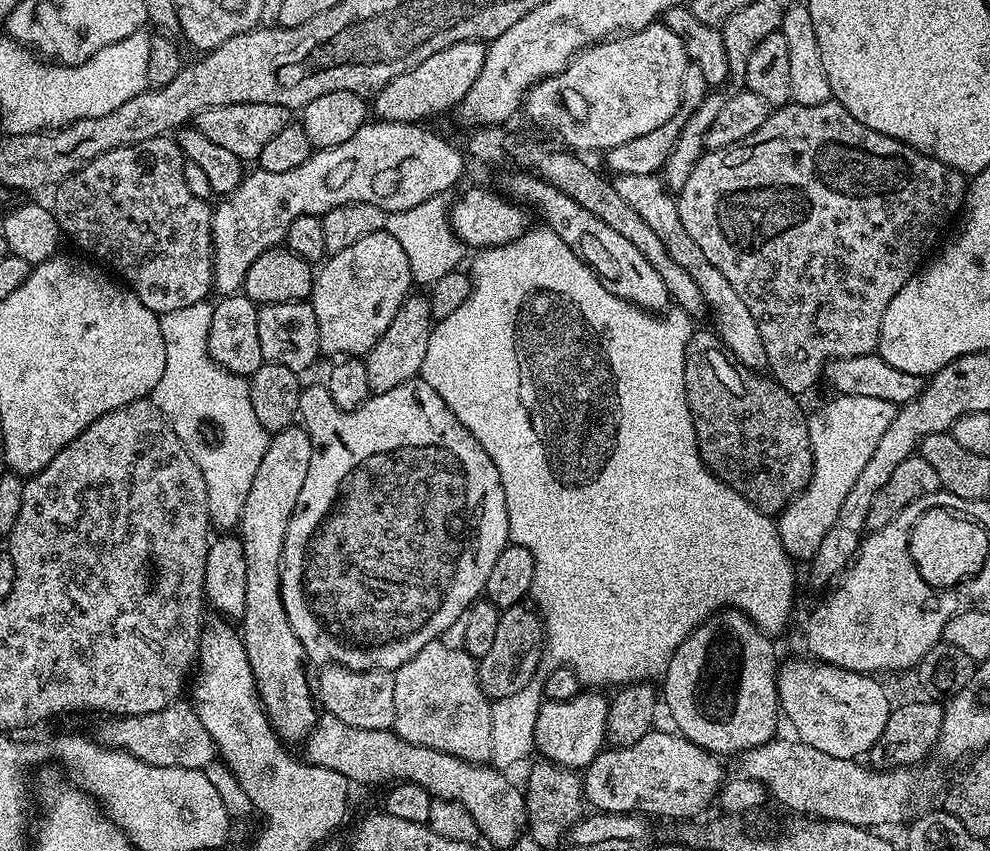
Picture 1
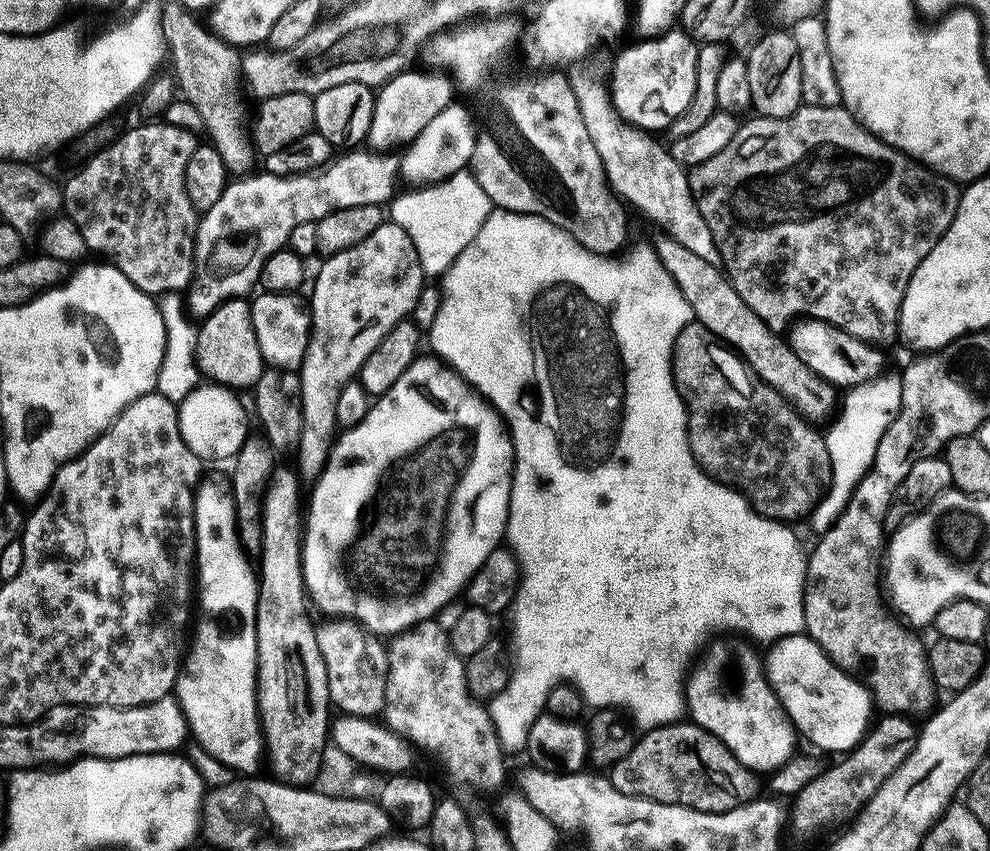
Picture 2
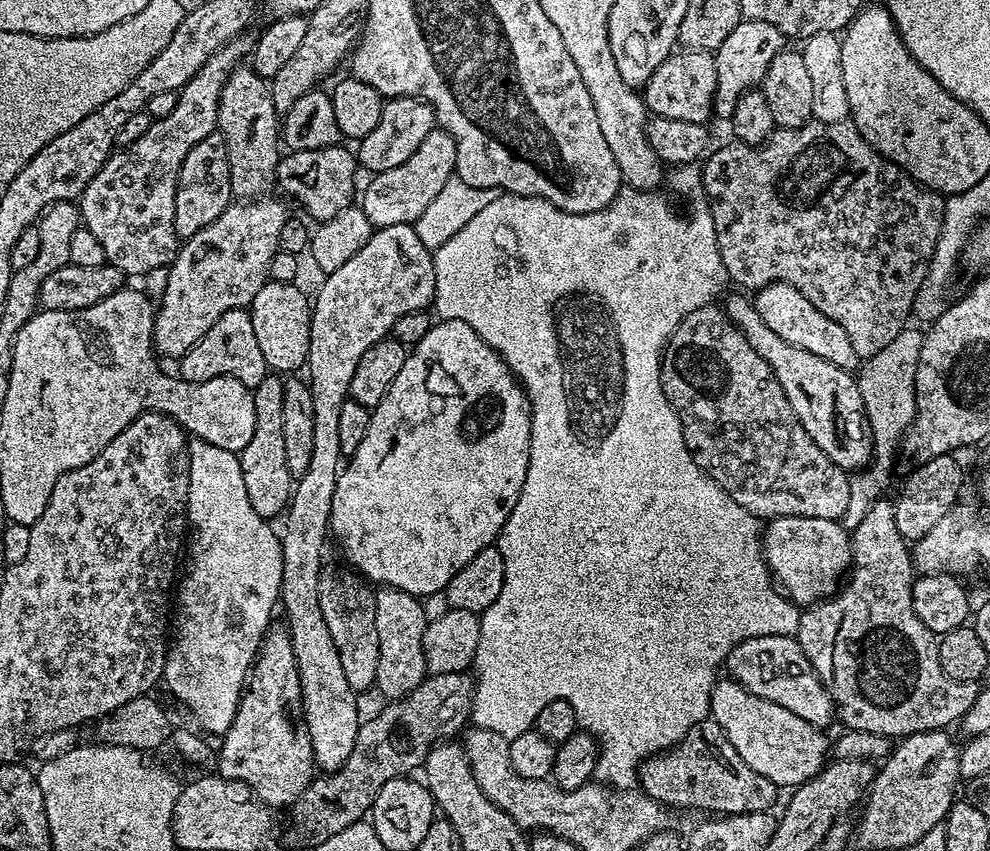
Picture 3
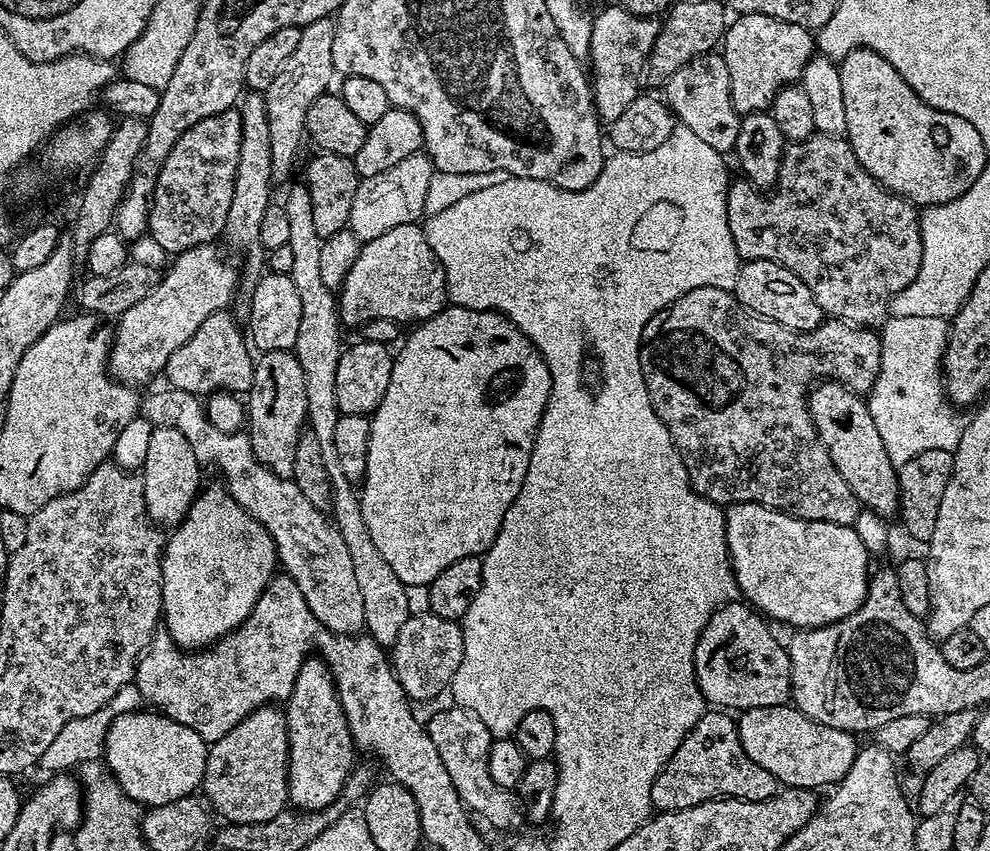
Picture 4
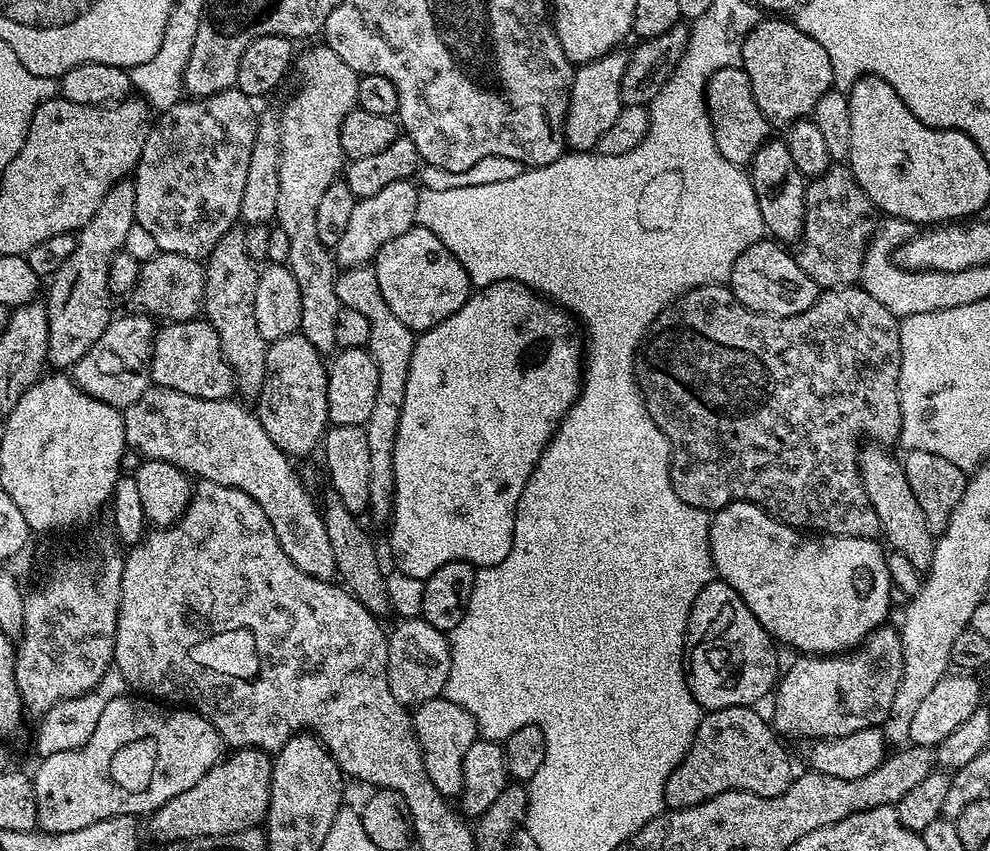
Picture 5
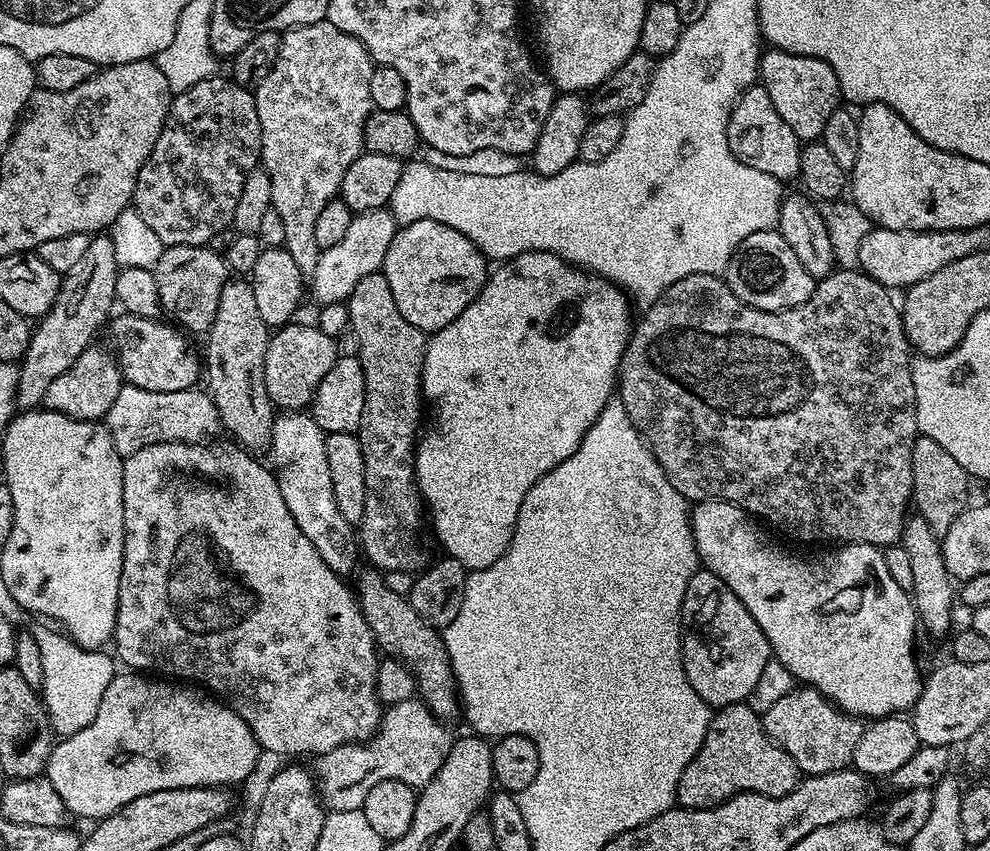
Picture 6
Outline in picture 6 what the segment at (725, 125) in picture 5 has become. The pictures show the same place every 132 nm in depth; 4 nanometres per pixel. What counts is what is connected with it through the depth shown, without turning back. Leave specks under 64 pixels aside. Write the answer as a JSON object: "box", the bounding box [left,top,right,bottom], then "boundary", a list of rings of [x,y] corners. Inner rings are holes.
{"box":[728,86,802,182],"boundary":[[[763,86],[747,88],[732,108],[728,119],[728,145],[743,164],[762,170],[762,174],[770,174],[781,182],[795,181],[799,177],[802,141],[790,126],[786,126],[786,122],[782,122]]]}

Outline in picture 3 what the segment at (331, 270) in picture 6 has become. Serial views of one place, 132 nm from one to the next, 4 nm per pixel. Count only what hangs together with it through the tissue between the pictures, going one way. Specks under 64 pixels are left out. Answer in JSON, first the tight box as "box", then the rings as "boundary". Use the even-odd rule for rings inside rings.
{"box":[359,130,456,229],"boundary":[[[433,130],[426,134],[426,142],[402,162],[402,166],[394,166],[394,170],[375,173],[368,185],[363,185],[362,195],[359,197],[359,207],[364,209],[366,218],[370,218],[373,229],[399,224],[415,225],[417,218],[434,202],[438,190],[446,186],[446,182],[456,170],[456,147],[454,138],[449,132]]]}

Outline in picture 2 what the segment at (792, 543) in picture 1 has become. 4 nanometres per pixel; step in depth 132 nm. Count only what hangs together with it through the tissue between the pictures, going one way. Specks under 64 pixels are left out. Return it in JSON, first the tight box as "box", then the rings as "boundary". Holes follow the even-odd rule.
{"box":[814,378,903,534],"boundary":[[[873,378],[847,389],[848,420],[836,421],[834,428],[826,434],[828,450],[832,454],[832,486],[814,509],[817,533],[823,534],[827,528],[831,528],[832,523],[844,511],[848,499],[852,497],[852,491],[860,485],[874,462],[874,452],[878,450],[880,436],[886,434],[890,421],[896,417],[897,407],[902,402],[903,383],[899,379],[880,379]]]}

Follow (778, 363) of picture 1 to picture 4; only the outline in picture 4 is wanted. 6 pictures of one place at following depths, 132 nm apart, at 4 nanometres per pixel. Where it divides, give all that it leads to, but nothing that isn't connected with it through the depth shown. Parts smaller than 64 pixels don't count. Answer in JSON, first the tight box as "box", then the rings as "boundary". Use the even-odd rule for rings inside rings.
{"box":[728,134,926,326],"boundary":[[[813,134],[809,140],[804,140],[800,144],[792,144],[784,153],[781,178],[778,187],[771,194],[765,194],[758,190],[744,178],[740,178],[737,184],[735,181],[728,192],[728,224],[732,227],[732,237],[736,242],[736,249],[740,254],[741,261],[769,260],[786,266],[786,270],[798,274],[798,278],[802,278],[802,282],[806,282],[806,286],[810,286],[810,290],[823,312],[829,317],[847,320],[848,323],[857,326],[883,325],[889,315],[892,299],[902,290],[906,290],[906,286],[910,286],[918,278],[920,267],[924,265],[926,259],[926,240],[922,235],[922,220],[920,224],[915,211],[917,212],[917,209],[903,196],[896,196],[889,192],[865,170],[862,162],[858,162],[851,144],[844,136]]]}

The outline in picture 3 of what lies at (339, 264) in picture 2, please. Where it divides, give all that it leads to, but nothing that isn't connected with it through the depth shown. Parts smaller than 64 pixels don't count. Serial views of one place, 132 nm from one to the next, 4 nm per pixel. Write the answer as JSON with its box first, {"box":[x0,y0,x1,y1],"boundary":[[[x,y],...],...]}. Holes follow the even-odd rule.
{"box":[279,224,436,774],"boundary":[[[410,224],[386,226],[373,231],[370,242],[350,258],[350,262],[338,266],[338,270],[327,273],[323,277],[324,285],[320,293],[314,296],[312,304],[312,329],[310,330],[310,350],[306,365],[306,383],[314,398],[314,451],[310,456],[310,466],[306,474],[295,481],[292,499],[286,509],[288,516],[288,533],[283,533],[282,547],[282,582],[280,583],[279,603],[284,604],[284,616],[288,619],[286,631],[292,639],[294,656],[298,662],[298,674],[302,682],[302,698],[304,699],[304,721],[310,734],[310,746],[314,750],[316,767],[321,773],[329,774],[343,767],[351,751],[354,750],[355,738],[362,723],[362,715],[356,709],[358,694],[346,682],[346,674],[342,670],[342,661],[338,658],[338,646],[334,646],[334,638],[330,638],[330,630],[326,626],[326,618],[322,618],[322,602],[320,601],[320,555],[324,552],[324,535],[330,532],[332,519],[332,503],[336,489],[336,477],[342,468],[342,457],[338,446],[338,417],[342,406],[350,399],[350,378],[354,378],[354,369],[366,350],[372,344],[385,339],[391,333],[394,322],[402,318],[402,314],[410,314],[419,308],[427,309],[433,303],[436,294],[436,275],[434,274],[433,253],[422,246],[422,238],[418,238],[415,227]]]}

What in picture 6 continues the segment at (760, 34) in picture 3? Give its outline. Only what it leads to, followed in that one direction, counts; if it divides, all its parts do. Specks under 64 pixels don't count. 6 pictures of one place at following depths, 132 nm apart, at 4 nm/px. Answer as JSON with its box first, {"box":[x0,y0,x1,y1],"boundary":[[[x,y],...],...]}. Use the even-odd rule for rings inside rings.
{"box":[758,47,842,142],"boundary":[[[769,47],[760,58],[758,80],[766,94],[770,94],[770,102],[774,102],[774,110],[778,110],[782,122],[786,122],[802,142],[819,141],[826,130],[826,122],[830,122],[830,114],[837,112],[842,104],[834,70],[830,70],[825,60],[813,56],[790,54],[781,48]]]}

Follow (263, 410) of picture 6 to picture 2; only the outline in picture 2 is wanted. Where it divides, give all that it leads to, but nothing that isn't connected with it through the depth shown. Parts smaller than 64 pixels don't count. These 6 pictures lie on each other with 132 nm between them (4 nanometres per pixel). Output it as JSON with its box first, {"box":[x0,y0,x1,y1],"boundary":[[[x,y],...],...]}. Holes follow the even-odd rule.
{"box":[164,2,258,178],"boundary":[[[176,2],[164,12],[164,42],[170,56],[176,59],[175,79],[178,81],[179,91],[183,99],[189,105],[196,107],[196,112],[200,115],[200,120],[204,123],[204,128],[208,131],[207,139],[213,148],[222,154],[222,162],[227,166],[229,173],[233,177],[243,178],[253,171],[252,163],[258,160],[258,149],[250,135],[250,118],[248,122],[248,108],[244,105],[244,90],[246,92],[246,79],[244,76],[244,65],[242,56],[233,45],[224,43],[211,31],[202,29],[196,25],[192,18],[193,13],[185,8],[183,3]]]}

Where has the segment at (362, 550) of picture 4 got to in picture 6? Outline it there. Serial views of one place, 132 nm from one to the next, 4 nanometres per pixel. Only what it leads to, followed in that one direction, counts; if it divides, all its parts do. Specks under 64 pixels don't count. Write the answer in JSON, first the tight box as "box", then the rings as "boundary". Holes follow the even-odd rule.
{"box":[254,18,374,274],"boundary":[[[325,18],[283,33],[278,58],[270,74],[266,74],[266,78],[262,78],[262,82],[254,88],[260,123],[262,170],[270,178],[272,206],[278,218],[282,218],[282,246],[305,274],[316,271],[322,251],[318,242],[314,242],[318,214],[322,214],[326,202],[337,199],[346,170],[350,170],[350,166],[364,152],[366,118],[374,111],[370,98],[373,67],[374,61],[366,46],[362,46],[358,38],[338,30],[338,26]]]}

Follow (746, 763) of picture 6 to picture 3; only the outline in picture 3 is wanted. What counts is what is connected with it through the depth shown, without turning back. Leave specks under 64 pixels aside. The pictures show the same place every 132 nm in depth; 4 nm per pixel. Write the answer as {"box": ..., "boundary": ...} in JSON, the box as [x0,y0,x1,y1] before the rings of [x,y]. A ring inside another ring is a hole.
{"box":[638,718,778,816],"boundary":[[[711,718],[698,722],[689,732],[681,738],[675,748],[667,749],[657,755],[650,756],[640,762],[638,773],[638,788],[643,795],[649,796],[659,804],[669,809],[675,808],[697,808],[700,814],[723,814],[733,816],[734,814],[750,814],[751,812],[767,812],[776,800],[778,789],[770,778],[762,778],[758,770],[750,770],[746,762],[742,762],[742,754],[730,746],[730,738],[718,726],[718,722]]]}

